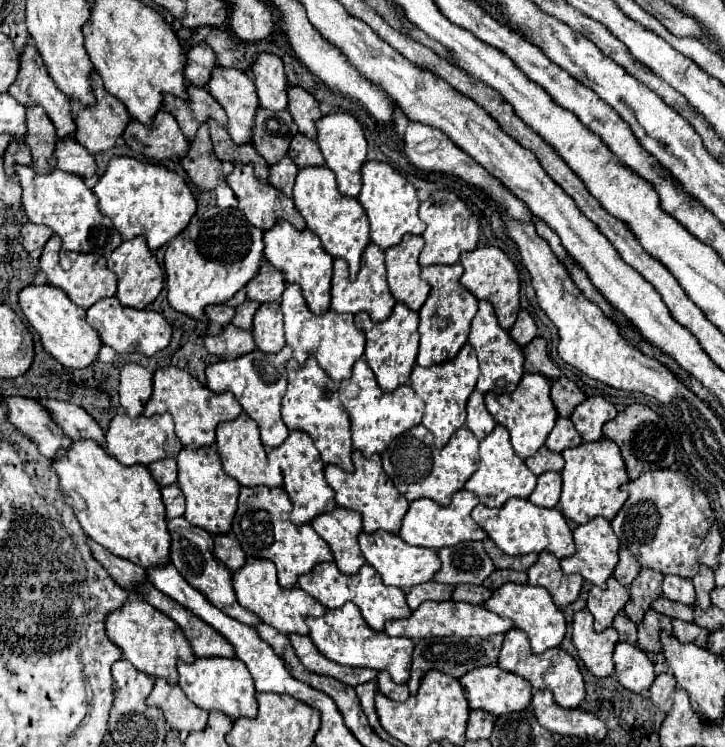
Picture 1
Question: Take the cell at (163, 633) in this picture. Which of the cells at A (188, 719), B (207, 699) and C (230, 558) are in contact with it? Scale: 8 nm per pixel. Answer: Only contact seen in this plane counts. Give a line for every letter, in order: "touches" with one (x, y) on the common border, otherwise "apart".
A: touches (167, 681)
B: touches (178, 672)
C: apart

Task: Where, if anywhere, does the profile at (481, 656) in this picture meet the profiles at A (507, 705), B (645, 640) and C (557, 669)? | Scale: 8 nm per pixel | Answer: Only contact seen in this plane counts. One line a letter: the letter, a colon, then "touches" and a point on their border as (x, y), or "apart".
A: touches (477, 667)
B: apart
C: touches (500, 648)

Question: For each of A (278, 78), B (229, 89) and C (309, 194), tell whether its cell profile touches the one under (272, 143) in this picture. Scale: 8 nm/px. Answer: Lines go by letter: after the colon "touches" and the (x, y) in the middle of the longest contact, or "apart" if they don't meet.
A: touches (271, 109)
B: touches (254, 124)
C: apart

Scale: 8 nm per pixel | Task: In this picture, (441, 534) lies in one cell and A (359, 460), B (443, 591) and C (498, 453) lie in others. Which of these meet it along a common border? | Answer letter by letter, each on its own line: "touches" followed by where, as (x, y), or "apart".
A: touches (403, 517)
B: apart
C: touches (473, 492)

